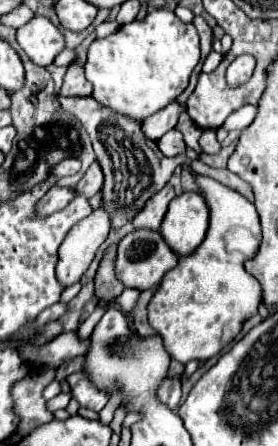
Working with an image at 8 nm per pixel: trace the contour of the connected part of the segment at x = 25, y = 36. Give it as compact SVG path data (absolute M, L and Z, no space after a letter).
M32 17L16 31L16 41L24 53L40 67L48 67L64 49L64 37L46 17Z

